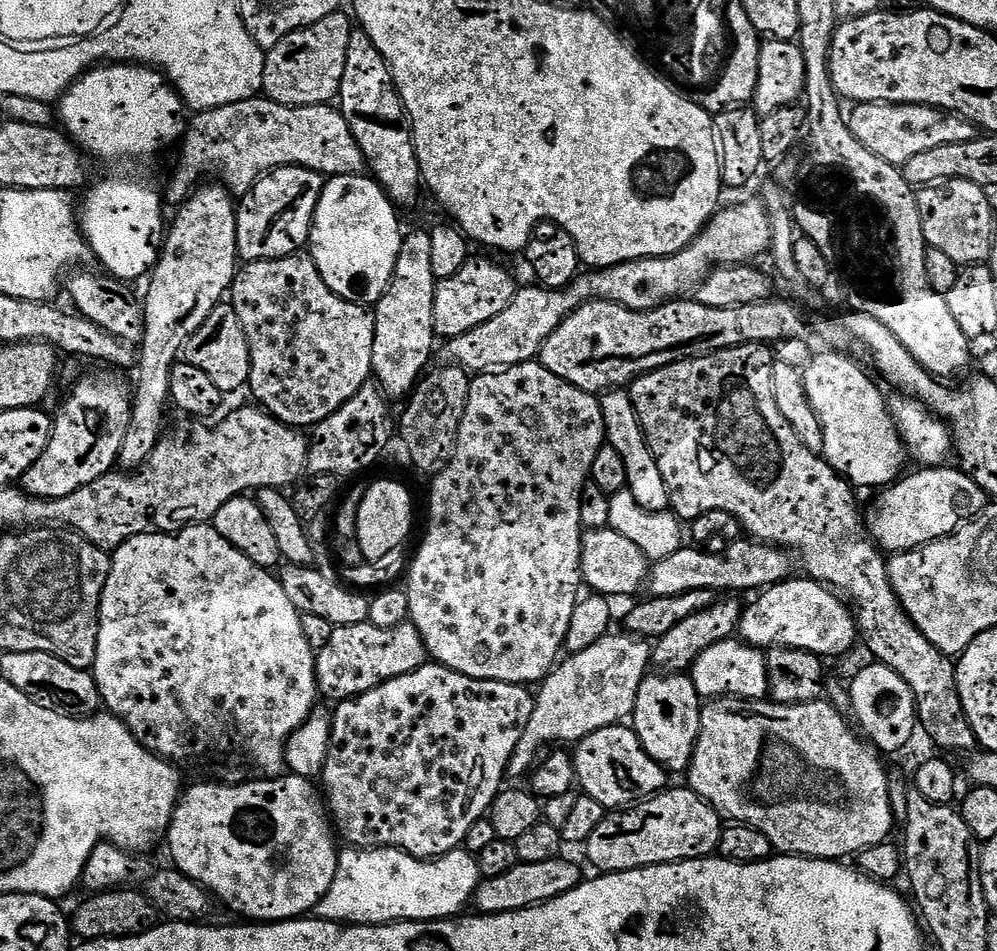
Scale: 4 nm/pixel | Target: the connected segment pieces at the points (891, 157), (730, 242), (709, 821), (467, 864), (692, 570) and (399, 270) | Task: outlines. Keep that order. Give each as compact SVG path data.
M857 104L851 110L846 123L854 138L878 158L897 166L910 162L910 158L918 158L918 154L926 154L926 150L934 150L934 146L970 142L978 136L978 129L972 121L943 108L921 104Z
M759 199L748 200L745 204L736 204L733 208L721 207L716 215L705 224L703 230L696 235L695 240L681 252L675 252L669 256L648 256L644 260L631 260L625 264L615 264L612 268L597 268L584 270L576 279L562 289L545 288L543 286L524 286L514 294L510 306L502 310L502 314L494 314L490 322L482 322L482 326L474 326L461 336L453 336L447 341L444 349L438 352L445 365L463 368L469 374L481 372L494 372L505 368L513 368L516 364L527 364L535 361L540 355L540 348L562 326L562 322L574 310L578 310L584 304L590 304L594 300L608 300L611 304L621 304L635 312L652 312L663 304L670 304L674 300L687 297L695 293L700 284L716 268L735 266L756 262L760 255L767 253L772 247L771 218L764 204Z
M687 786L681 788L669 787L663 792L657 792L655 796L649 796L637 803L635 806L629 806L619 810L612 810L605 815L602 822L598 822L598 830L594 834L590 834L590 838L586 842L588 848L588 856L592 860L596 860L596 864L601 873L614 872L617 870L627 870L629 868L648 868L650 864L677 864L680 860L702 860L711 857L713 853L720 847L720 833L722 831L722 816L715 807L706 806L704 797L699 796L697 792L693 792Z
M345 847L339 853L340 861L336 867L334 874L334 882L330 882L330 890L326 890L326 894L318 902L318 906L314 909L314 916L317 920L332 920L335 924L398 924L402 920L447 920L456 918L465 911L467 904L473 903L476 895L476 889L479 888L482 879L480 873L480 864L473 853L465 850L463 847L456 848L452 852L448 852L445 856L437 856L426 860L420 860L416 856L411 856L408 852L403 852L397 848L353 848Z
M743 538L737 544L729 546L725 552L703 552L703 547L681 546L670 558L662 558L651 565L646 588L652 596L681 596L687 592L710 590L713 594L740 594L751 588L763 590L789 579L792 564L788 561L789 553L779 547L757 542L752 538Z
M430 231L412 232L409 236L407 233L400 241L400 253L394 266L392 284L374 306L376 325L372 370L375 383L383 388L384 395L389 398L407 397L425 375L432 356L434 360L434 349L438 344L434 330L437 283L430 263Z

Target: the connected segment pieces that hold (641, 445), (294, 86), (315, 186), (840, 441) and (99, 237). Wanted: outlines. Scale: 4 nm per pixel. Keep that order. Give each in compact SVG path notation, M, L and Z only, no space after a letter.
M609 390L599 397L602 418L604 419L604 435L607 443L618 454L622 454L622 462L626 462L627 491L634 494L634 498L648 512L662 512L669 507L668 487L648 449L648 440L644 436L644 428L636 413L636 407L631 395L624 390Z
M341 10L282 38L278 46L267 49L263 95L291 108L331 105L340 94L342 74L346 70L346 50L350 50L353 31L353 17Z
M276 168L268 175L262 176L260 181L247 192L246 195L239 197L238 207L236 209L236 251L241 261L249 260L277 260L283 256L295 256L308 243L308 236L312 233L312 219L316 213L316 207L320 201L320 195L324 192L325 177L320 173L310 170L309 168Z
M824 350L821 356L820 353L813 355L808 367L803 369L806 394L822 426L824 459L857 489L880 490L895 484L905 471L904 439L892 417L886 396L884 400L879 386L850 356L835 350Z
M104 180L90 188L78 220L91 255L100 259L99 267L107 275L125 282L143 281L160 260L166 235L165 201L150 185L136 180Z

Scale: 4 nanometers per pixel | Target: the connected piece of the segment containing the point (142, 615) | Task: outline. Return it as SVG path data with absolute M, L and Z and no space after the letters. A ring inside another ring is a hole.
M211 523L189 524L187 528L180 529L175 534L165 534L163 532L147 532L141 536L130 538L125 544L121 544L115 549L110 556L112 565L108 571L106 578L106 586L102 590L102 598L100 599L100 625L98 626L98 638L96 639L96 657L91 666L92 677L96 679L96 685L100 691L100 698L103 707L112 715L117 716L122 723L134 734L134 738L138 738L138 742L142 746L154 753L156 756L162 756L169 762L181 762L180 760L204 760L207 756L233 756L236 760L245 760L248 764L253 764L256 768L261 768L261 773L276 774L285 767L286 764L286 745L288 740L294 734L294 730L298 730L298 726L302 726L302 722L306 722L308 715L312 713L313 708L318 704L318 689L316 686L316 652L310 646L310 642L306 642L306 634L302 632L302 622L300 617L302 613L294 606L294 602L290 602L290 598L286 598L286 590L282 590L279 579L269 569L260 568L250 558L246 558L246 554L242 554L234 547L226 538L222 538L222 534L218 534L218 530L213 528Z

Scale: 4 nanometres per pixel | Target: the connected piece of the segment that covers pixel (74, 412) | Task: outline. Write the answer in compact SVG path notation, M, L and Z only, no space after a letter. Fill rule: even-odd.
M119 371L96 372L85 380L76 384L76 389L68 396L68 401L60 408L60 413L55 413L52 422L52 437L48 439L46 450L26 470L22 481L23 491L29 496L36 496L39 500L53 500L54 498L66 498L66 494L74 494L74 490L82 490L82 486L90 486L98 478L107 476L113 471L114 465L120 458L122 438L126 438L126 426L130 426L132 417L132 398L130 384L119 376Z

